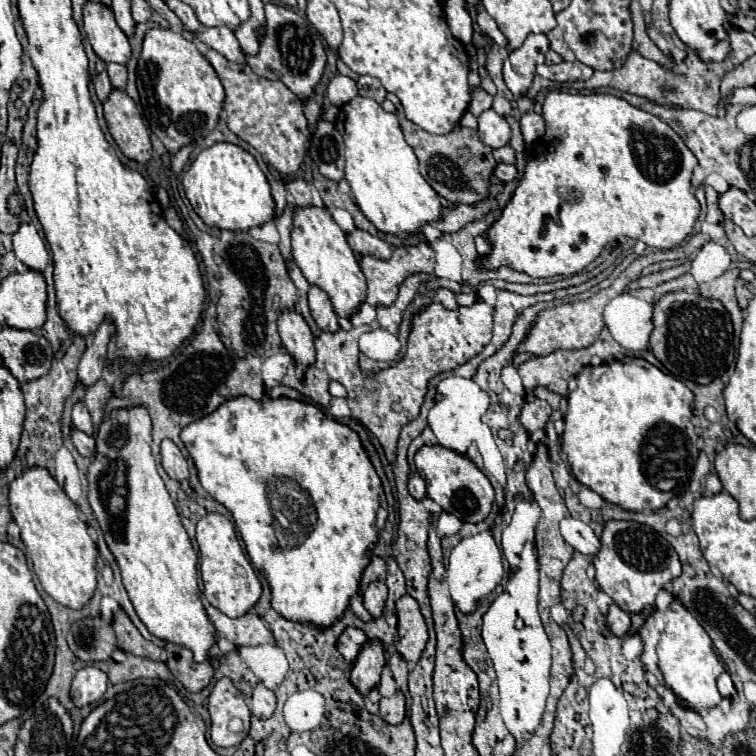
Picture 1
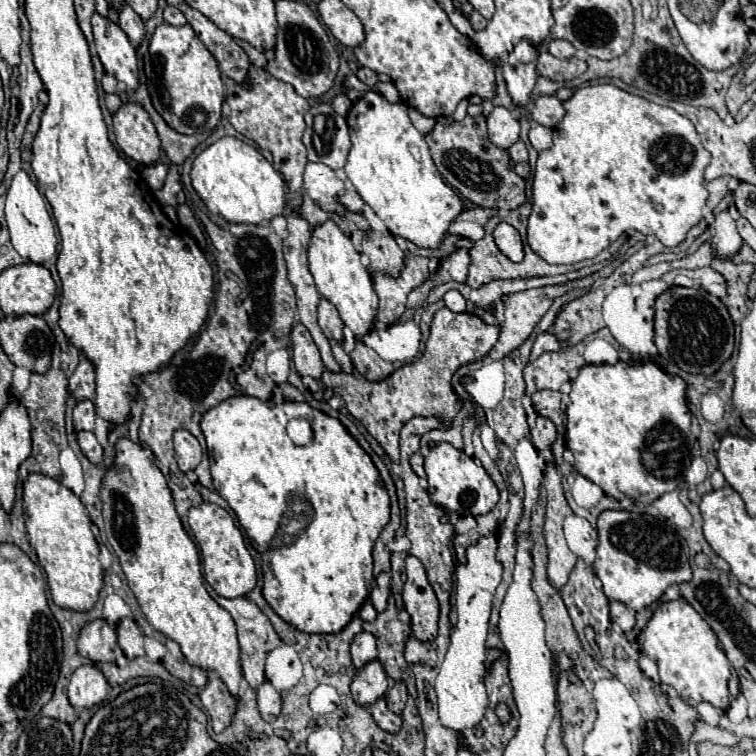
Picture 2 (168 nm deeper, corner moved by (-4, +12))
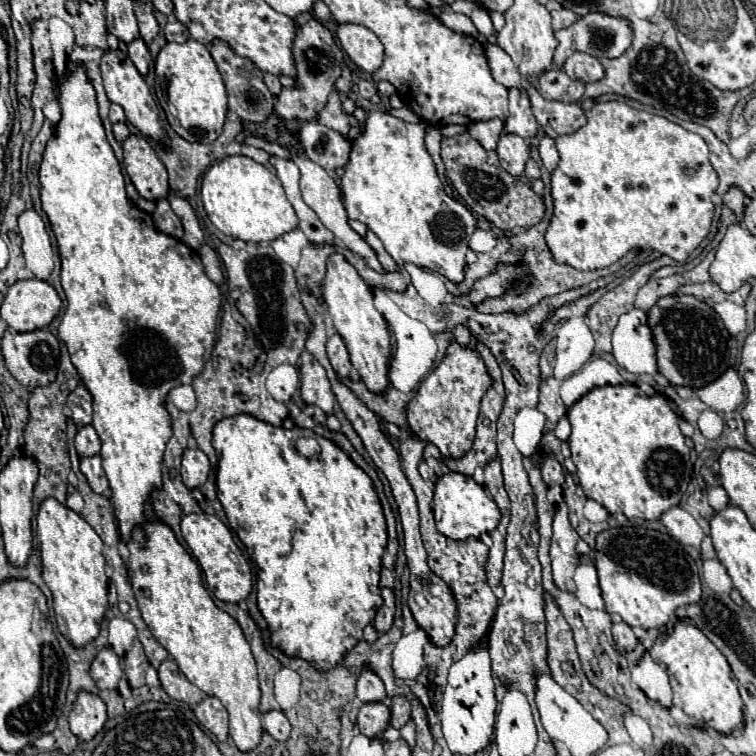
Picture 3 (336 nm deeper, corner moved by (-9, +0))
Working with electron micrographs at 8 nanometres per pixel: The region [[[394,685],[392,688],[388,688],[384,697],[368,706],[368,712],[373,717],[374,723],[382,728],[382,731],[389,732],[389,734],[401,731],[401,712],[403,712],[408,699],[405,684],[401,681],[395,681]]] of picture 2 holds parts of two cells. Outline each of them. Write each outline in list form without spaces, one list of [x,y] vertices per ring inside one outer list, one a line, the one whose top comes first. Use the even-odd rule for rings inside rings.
[[[395,681],[394,685],[392,688],[388,688],[388,692],[384,696],[385,702],[390,712],[401,715],[407,703],[408,691],[405,684],[401,681]]]
[[[381,697],[381,699],[376,700],[374,704],[370,704],[370,706],[368,706],[368,712],[370,712],[370,716],[373,717],[374,723],[376,723],[379,728],[382,728],[382,731],[386,733],[389,732],[389,734],[396,734],[396,732],[401,731],[401,715],[390,712],[385,702],[385,697]]]

